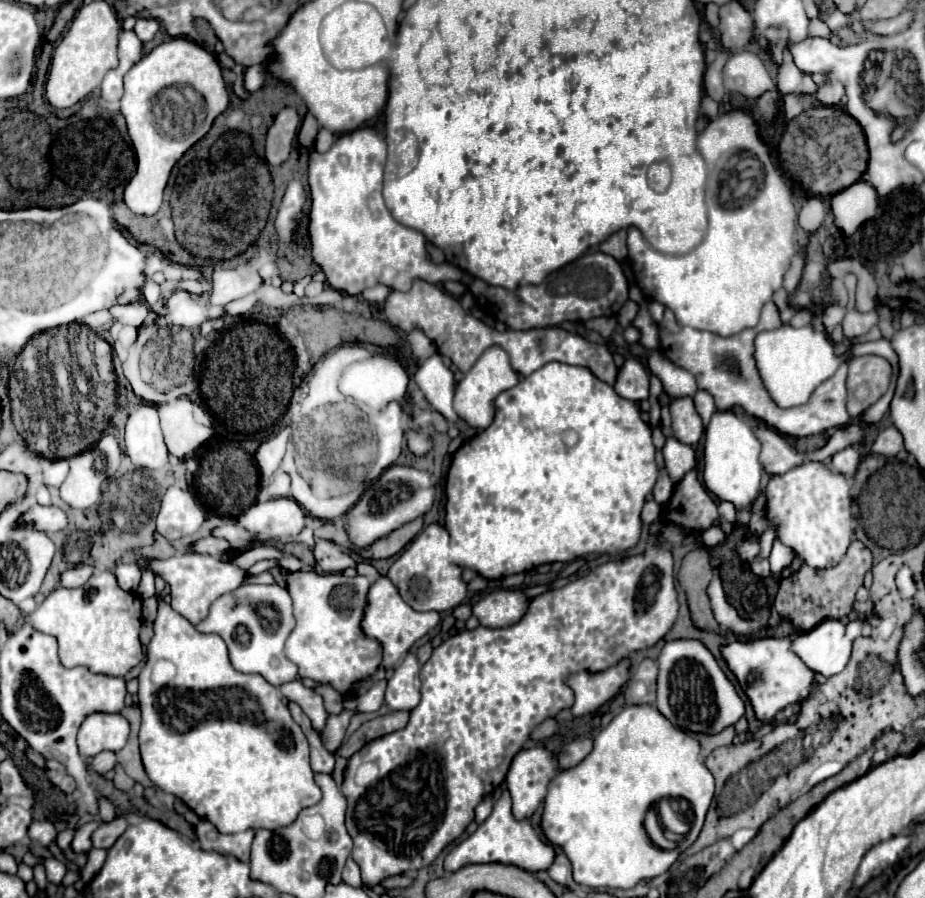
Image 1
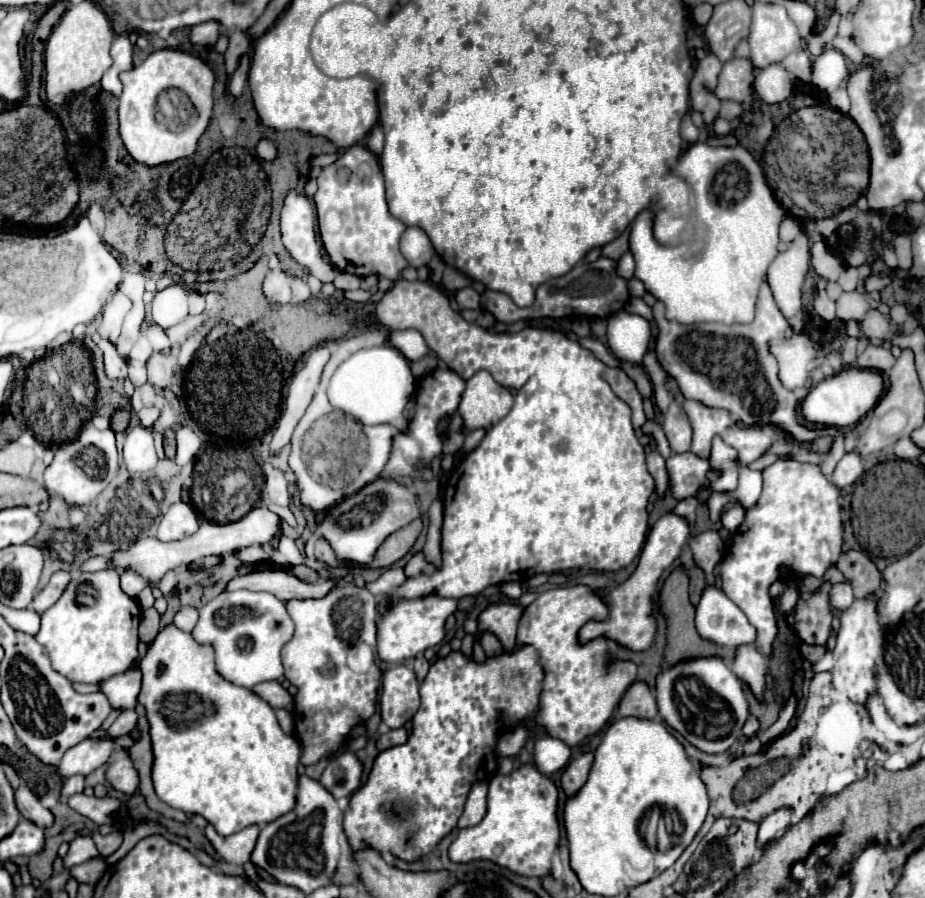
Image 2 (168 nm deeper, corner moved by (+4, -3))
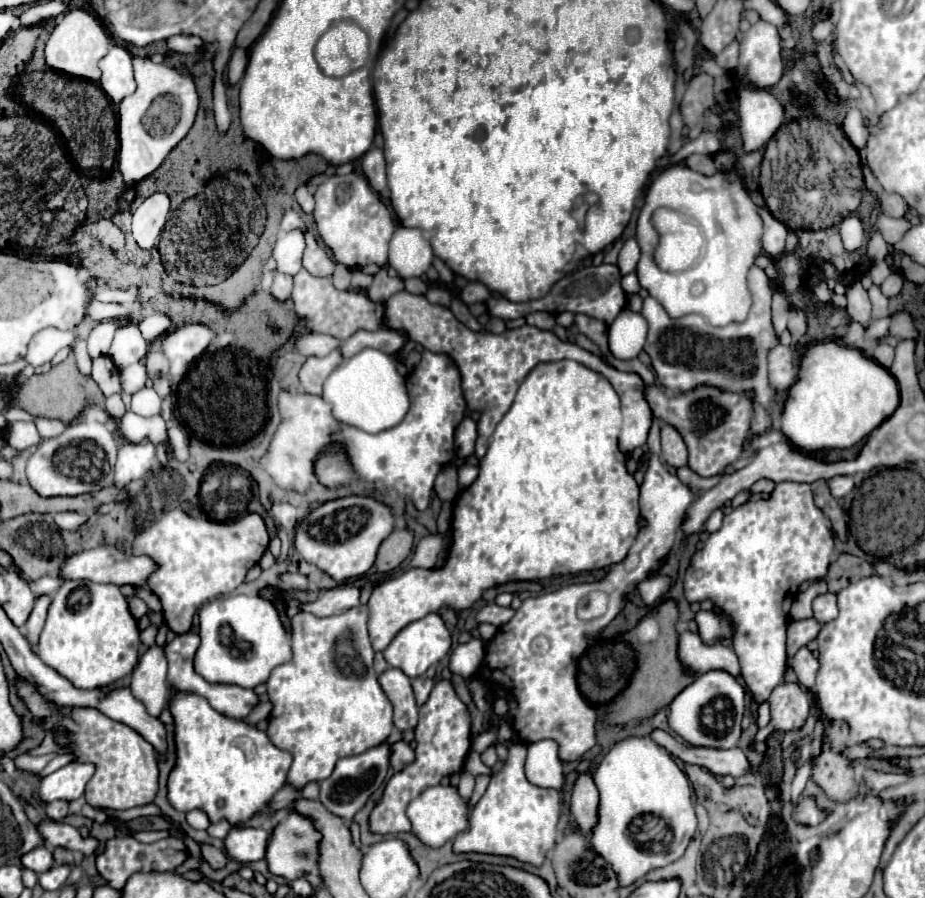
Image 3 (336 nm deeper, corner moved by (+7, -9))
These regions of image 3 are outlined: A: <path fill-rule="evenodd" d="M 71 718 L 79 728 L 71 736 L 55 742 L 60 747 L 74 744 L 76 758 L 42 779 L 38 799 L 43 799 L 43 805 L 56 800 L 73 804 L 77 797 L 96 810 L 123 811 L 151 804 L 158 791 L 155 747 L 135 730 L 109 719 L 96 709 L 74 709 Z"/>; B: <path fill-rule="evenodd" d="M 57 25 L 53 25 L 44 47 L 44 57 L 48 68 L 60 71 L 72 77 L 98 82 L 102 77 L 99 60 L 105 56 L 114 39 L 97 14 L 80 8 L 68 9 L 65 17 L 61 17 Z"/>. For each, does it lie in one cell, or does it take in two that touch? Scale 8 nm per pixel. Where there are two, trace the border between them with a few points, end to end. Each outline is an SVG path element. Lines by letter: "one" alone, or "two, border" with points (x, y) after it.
A: two, border (74, 759), (91, 762), (94, 765), (94, 771), (85, 786), (83, 798)
B: one

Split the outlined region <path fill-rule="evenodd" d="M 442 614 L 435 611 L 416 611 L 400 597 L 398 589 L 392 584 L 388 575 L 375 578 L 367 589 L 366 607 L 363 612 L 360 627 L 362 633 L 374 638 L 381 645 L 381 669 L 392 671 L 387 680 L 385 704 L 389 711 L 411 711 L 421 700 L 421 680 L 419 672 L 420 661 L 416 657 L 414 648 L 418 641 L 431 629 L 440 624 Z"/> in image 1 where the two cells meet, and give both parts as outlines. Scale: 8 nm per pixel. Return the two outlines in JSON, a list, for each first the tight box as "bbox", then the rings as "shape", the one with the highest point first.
[{"bbox":[360,575,442,671],"shape":[[[388,575],[375,578],[367,589],[366,607],[360,627],[362,633],[381,645],[381,669],[393,671],[408,651],[416,648],[418,641],[440,624],[442,614],[435,611],[416,611],[400,597],[398,589]]]},{"bbox":[385,651,421,711],"shape":[[[415,651],[405,653],[387,680],[385,704],[389,711],[411,711],[421,700],[420,661]]]}]

